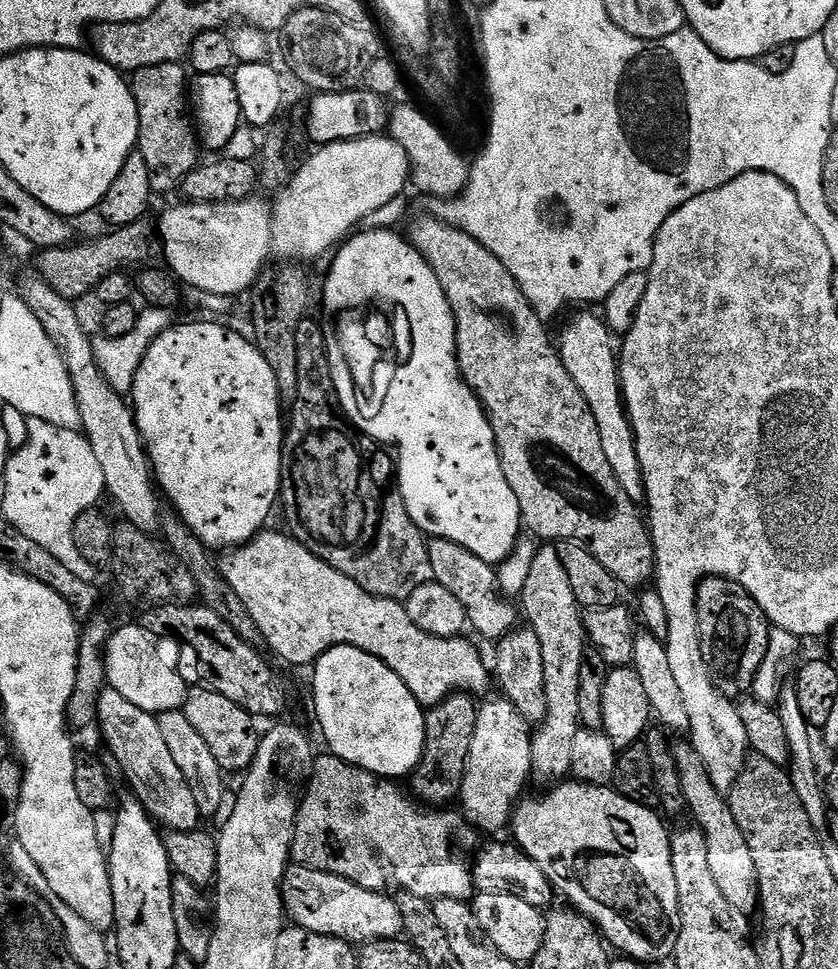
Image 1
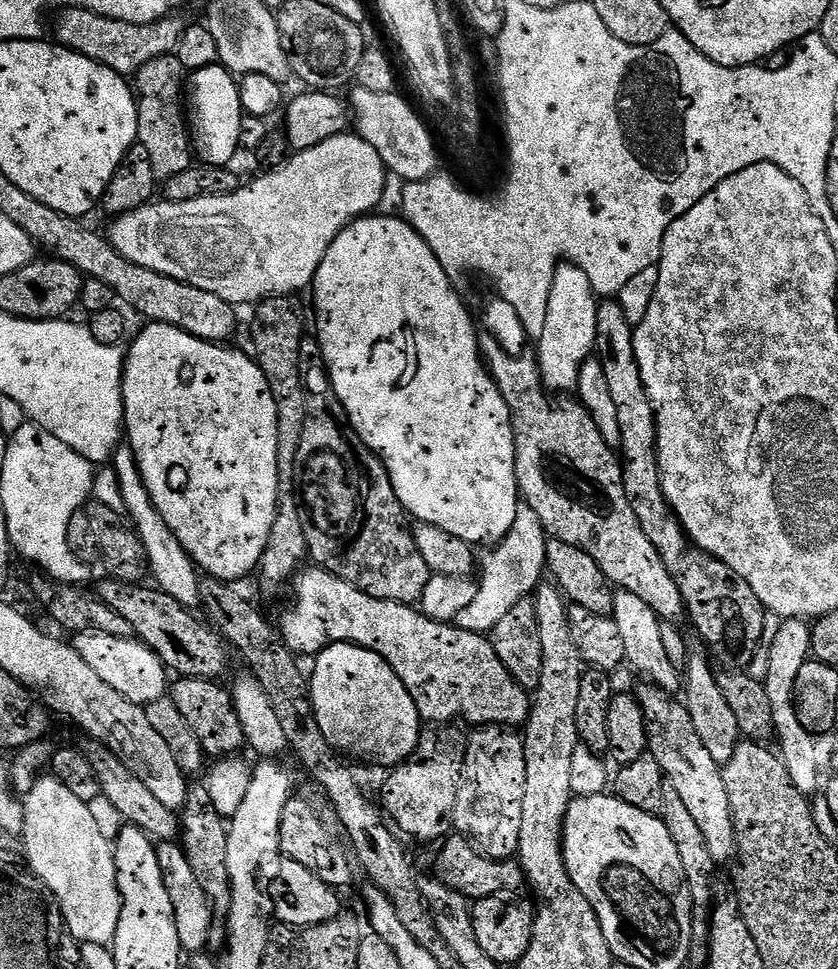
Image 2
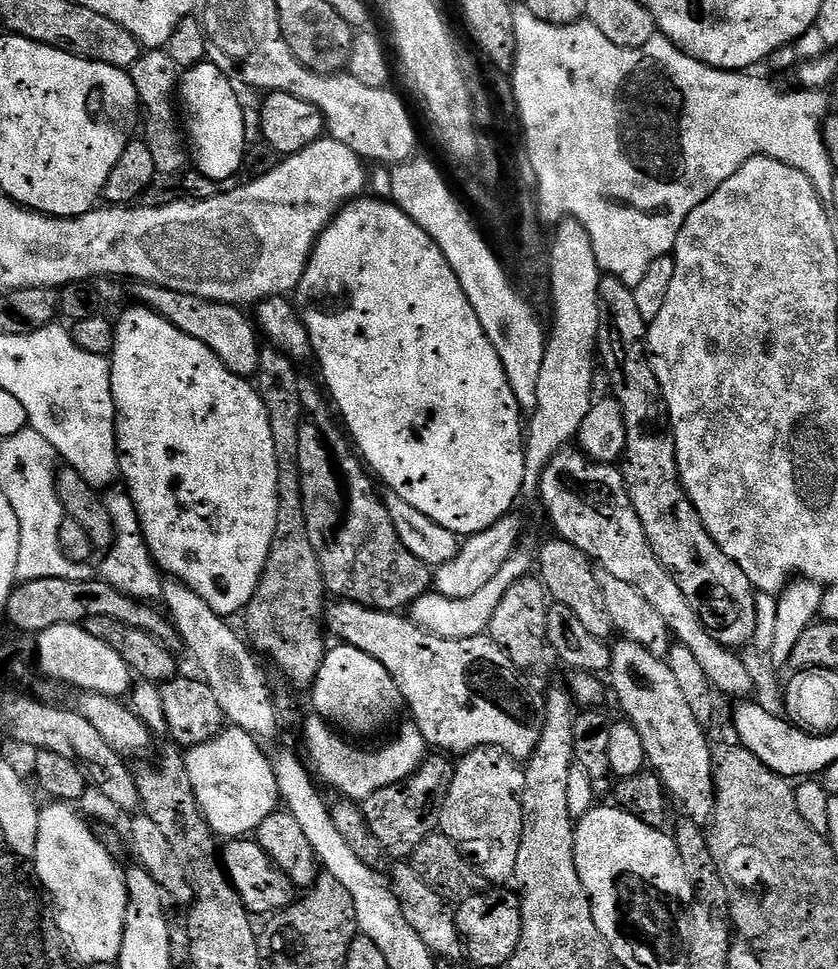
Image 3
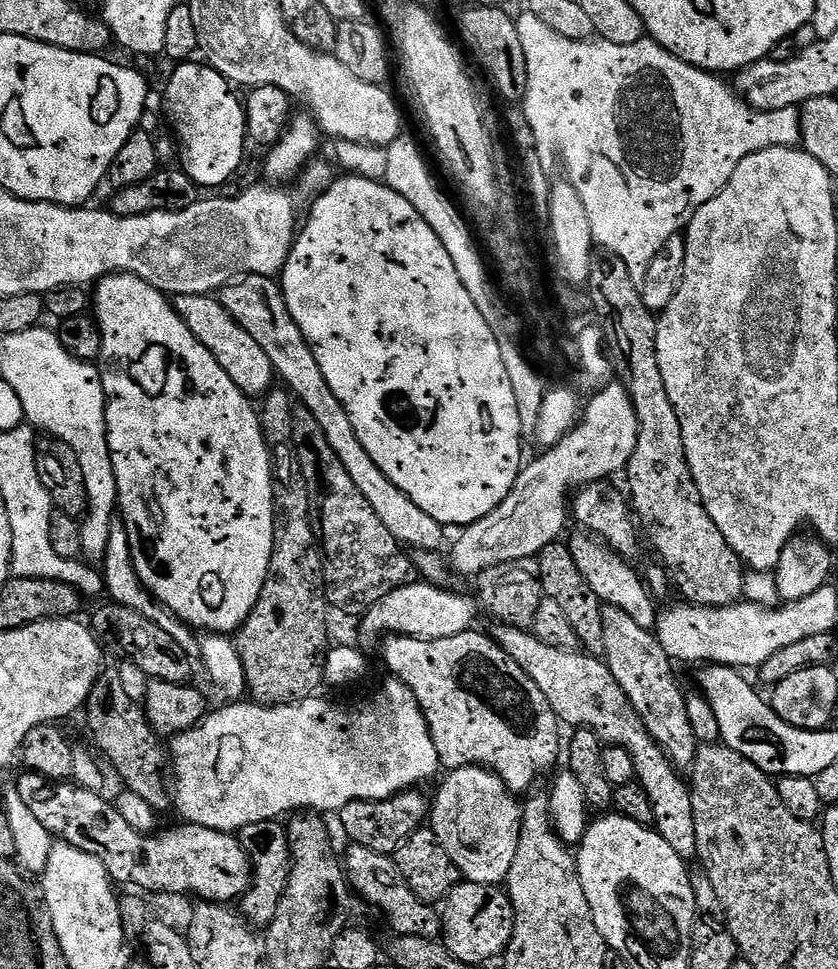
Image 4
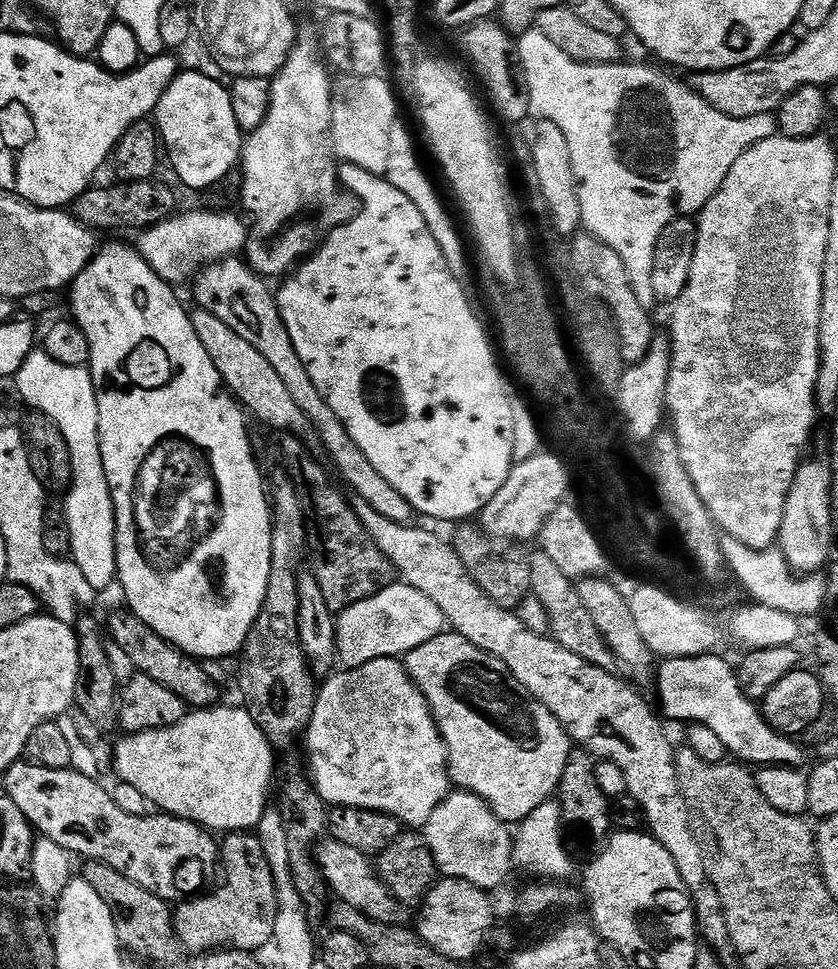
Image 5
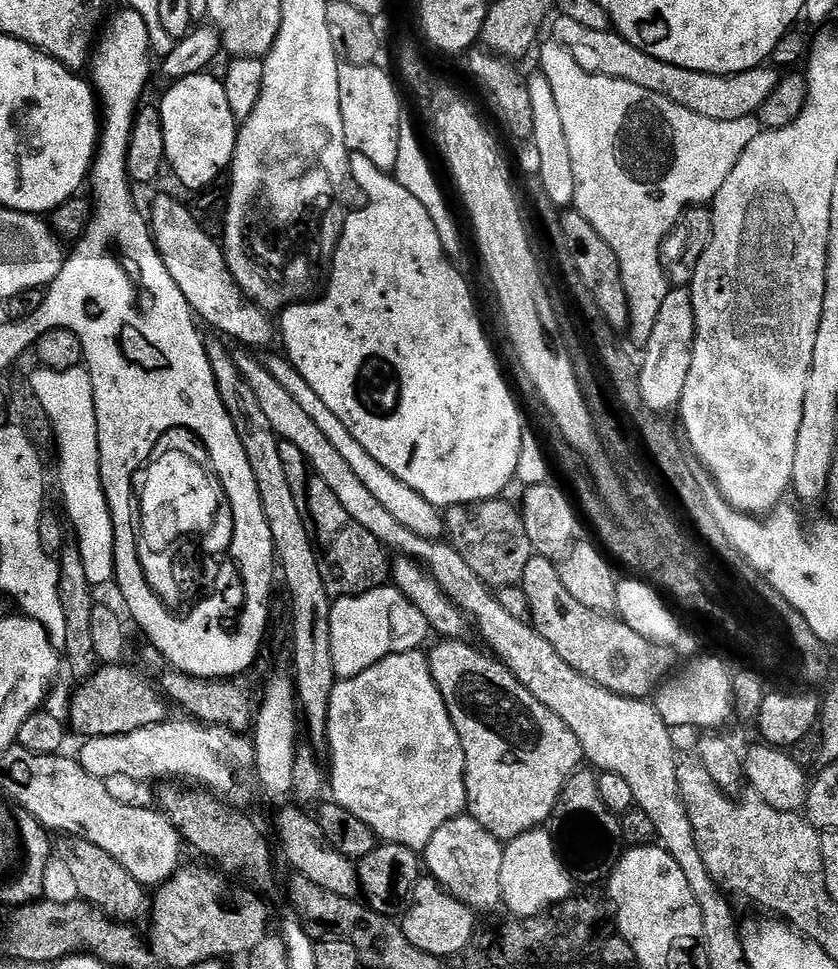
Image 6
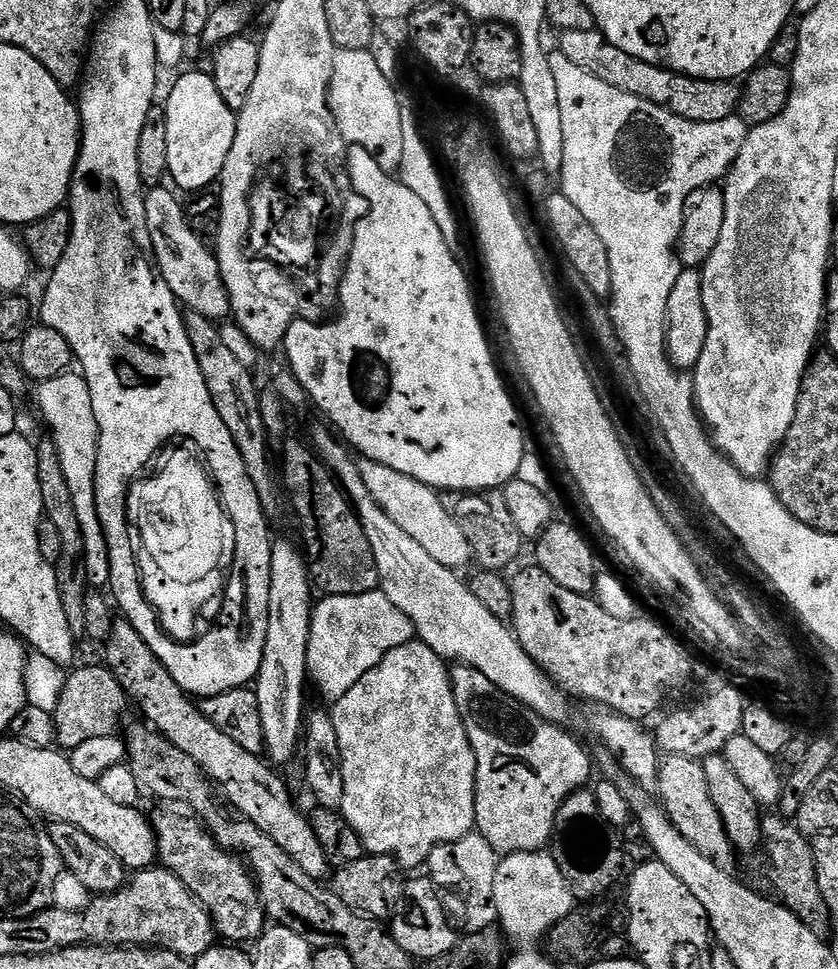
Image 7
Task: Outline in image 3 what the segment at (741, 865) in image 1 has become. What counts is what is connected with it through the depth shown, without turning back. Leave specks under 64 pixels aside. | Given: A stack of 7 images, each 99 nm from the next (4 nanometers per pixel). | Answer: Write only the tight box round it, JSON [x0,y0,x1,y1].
[610,638,716,826]

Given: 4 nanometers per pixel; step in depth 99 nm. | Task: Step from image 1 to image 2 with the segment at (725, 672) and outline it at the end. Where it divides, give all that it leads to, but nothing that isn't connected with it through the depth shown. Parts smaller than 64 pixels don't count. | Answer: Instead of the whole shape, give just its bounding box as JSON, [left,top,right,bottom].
[594,299,766,670]

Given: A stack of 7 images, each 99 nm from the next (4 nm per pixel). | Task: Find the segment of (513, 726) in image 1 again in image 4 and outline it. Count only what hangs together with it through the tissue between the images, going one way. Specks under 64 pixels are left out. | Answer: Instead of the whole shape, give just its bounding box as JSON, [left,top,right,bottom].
[430,766,524,885]

